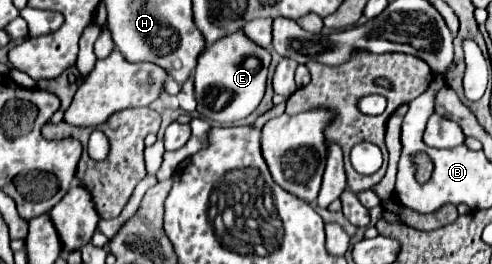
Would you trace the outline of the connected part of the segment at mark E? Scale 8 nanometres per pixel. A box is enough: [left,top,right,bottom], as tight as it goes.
[194,31,270,123]

